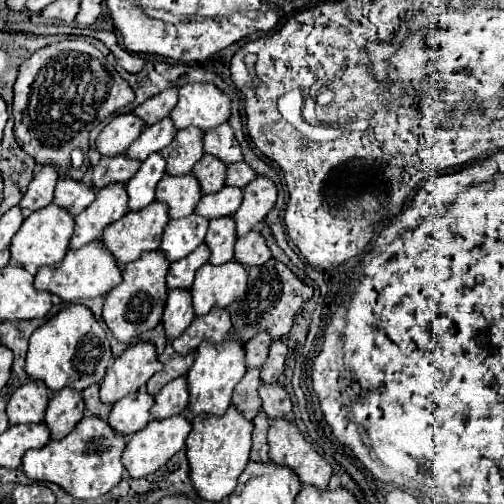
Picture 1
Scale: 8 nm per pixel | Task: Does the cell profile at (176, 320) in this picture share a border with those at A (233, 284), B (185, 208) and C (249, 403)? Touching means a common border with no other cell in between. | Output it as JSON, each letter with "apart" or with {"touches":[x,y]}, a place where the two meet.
{"A":{"touches":[191,303]},"B":"apart","C":"apart"}

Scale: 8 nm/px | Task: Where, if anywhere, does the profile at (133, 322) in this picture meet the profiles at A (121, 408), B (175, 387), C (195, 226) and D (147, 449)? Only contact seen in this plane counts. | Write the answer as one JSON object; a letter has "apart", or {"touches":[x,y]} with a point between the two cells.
{"A":"apart","B":"apart","C":{"touches":[164,255]},"D":"apart"}

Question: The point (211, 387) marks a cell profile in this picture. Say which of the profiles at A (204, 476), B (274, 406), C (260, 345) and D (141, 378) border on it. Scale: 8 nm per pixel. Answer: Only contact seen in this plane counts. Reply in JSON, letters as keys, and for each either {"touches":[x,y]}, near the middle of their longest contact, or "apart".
{"A":{"touches":[213,414]},"B":"apart","C":{"touches":[244,357]},"D":"apart"}

